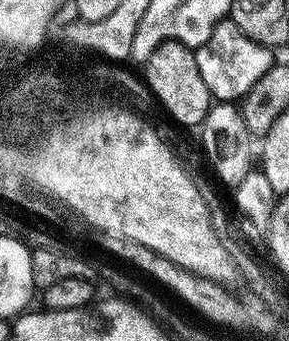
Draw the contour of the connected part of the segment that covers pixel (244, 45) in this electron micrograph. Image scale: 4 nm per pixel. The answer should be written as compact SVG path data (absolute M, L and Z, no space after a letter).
M229 17L218 23L213 33L209 33L209 41L194 48L194 52L197 69L201 69L201 77L215 101L242 100L249 89L253 89L253 85L257 85L257 81L261 81L265 73L269 73L273 65L272 48L245 37L245 33L241 33L241 29L237 29L237 25Z

